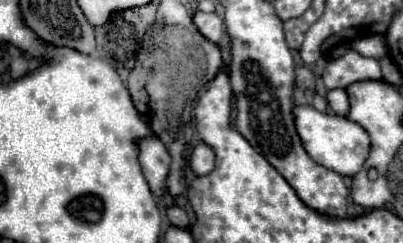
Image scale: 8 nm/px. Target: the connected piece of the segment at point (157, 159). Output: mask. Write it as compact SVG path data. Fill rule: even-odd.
M148 137L140 141L140 165L154 197L162 197L166 193L170 153L158 137Z

